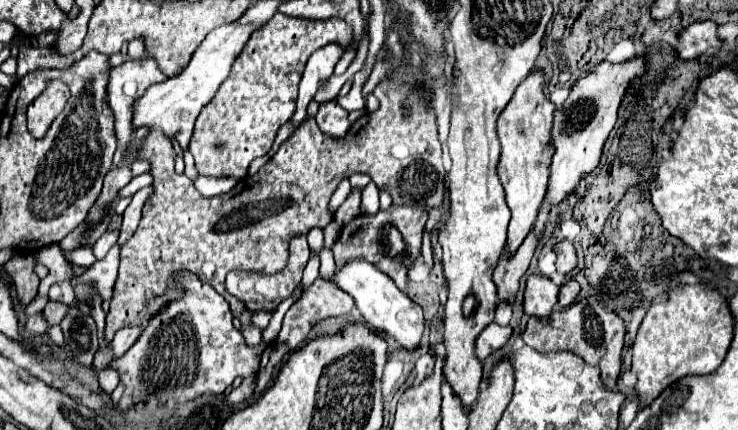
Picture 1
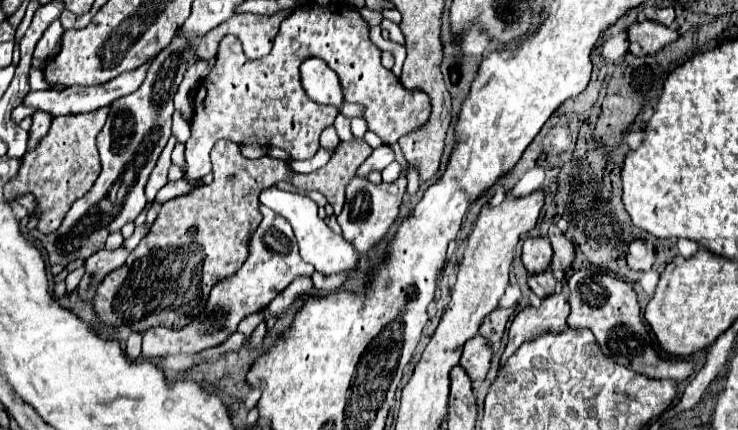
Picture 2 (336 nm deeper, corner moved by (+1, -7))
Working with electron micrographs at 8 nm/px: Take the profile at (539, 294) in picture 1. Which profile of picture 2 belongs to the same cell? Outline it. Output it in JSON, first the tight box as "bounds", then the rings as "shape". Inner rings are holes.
{"bounds":[523,237,553,273],"shape":[[[527,237],[523,243],[523,263],[529,273],[547,271],[553,257],[553,249],[547,237]]]}

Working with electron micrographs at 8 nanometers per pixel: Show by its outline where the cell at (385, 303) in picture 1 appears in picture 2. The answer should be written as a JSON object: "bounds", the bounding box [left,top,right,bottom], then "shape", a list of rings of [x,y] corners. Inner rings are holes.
{"bounds":[259,187,357,275],"shape":[[[269,187],[269,189],[261,191],[259,201],[265,207],[271,207],[279,215],[283,215],[291,223],[291,227],[295,231],[295,239],[299,243],[299,253],[301,253],[303,261],[311,263],[317,271],[321,271],[325,275],[333,275],[333,273],[339,273],[339,271],[355,269],[355,263],[357,263],[355,247],[351,247],[351,243],[347,243],[347,239],[343,239],[341,235],[335,235],[327,227],[327,223],[317,215],[317,203],[311,201],[307,195],[289,193],[289,191],[281,191],[277,187]]]}

